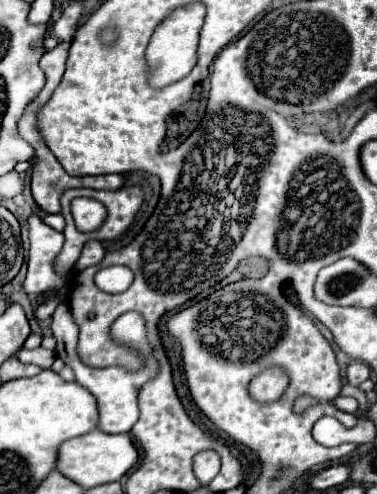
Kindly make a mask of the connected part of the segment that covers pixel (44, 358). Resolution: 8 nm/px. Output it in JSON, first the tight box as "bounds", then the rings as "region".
{"bounds":[16,348,54,368],"region":[[[22,348],[16,358],[24,364],[36,364],[40,368],[50,368],[52,362],[54,362],[54,352],[50,350],[44,350],[44,348],[36,348],[36,350],[26,350]]]}

